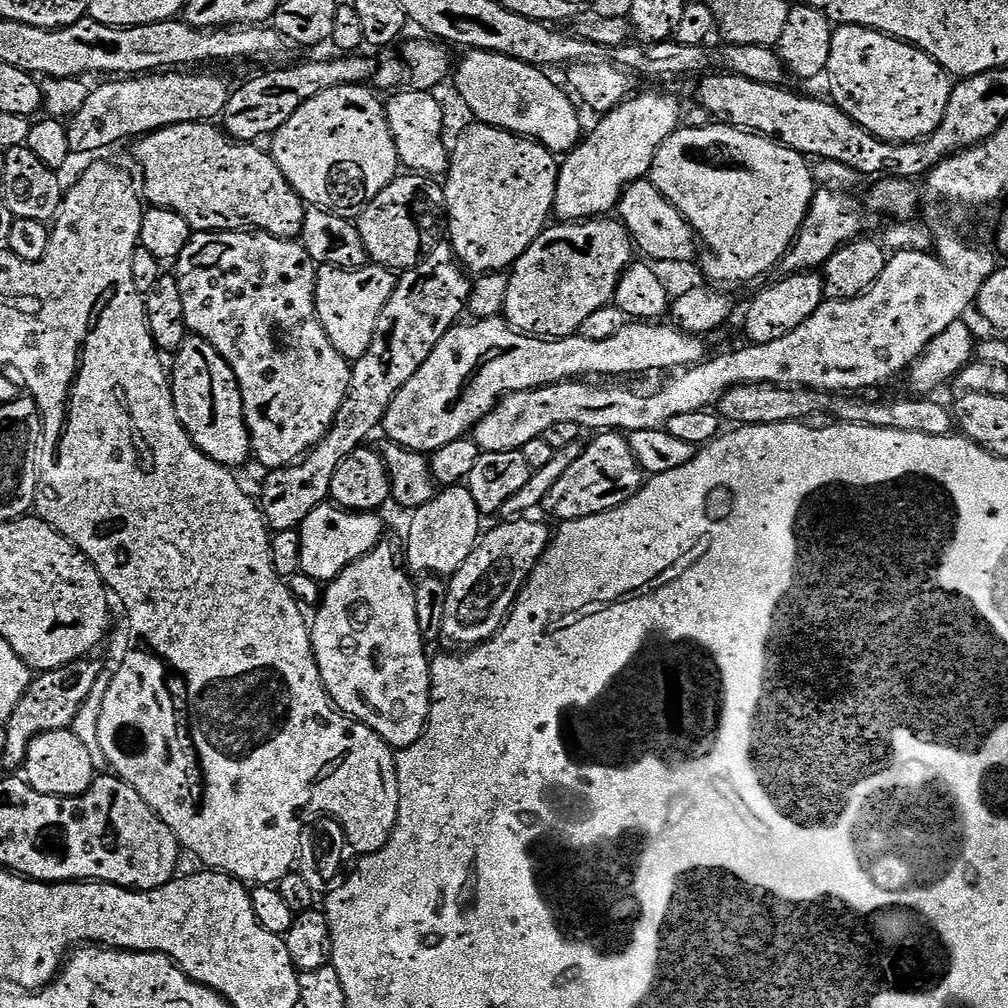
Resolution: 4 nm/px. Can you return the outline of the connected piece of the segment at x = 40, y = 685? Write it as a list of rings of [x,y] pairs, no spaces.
[[[75,660],[74,663],[68,663],[54,671],[39,673],[33,679],[31,686],[15,708],[14,714],[8,717],[4,726],[7,730],[7,740],[2,760],[8,770],[16,770],[23,765],[29,743],[38,734],[53,732],[56,729],[69,729],[72,726],[77,718],[78,710],[85,704],[95,682],[103,673],[104,668],[94,661]]]

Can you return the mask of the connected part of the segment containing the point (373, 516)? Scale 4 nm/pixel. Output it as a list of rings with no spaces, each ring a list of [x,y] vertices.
[[[331,502],[319,504],[299,526],[301,538],[300,571],[319,582],[330,582],[346,566],[358,562],[370,550],[374,550],[385,539],[383,515],[375,512],[348,512]]]

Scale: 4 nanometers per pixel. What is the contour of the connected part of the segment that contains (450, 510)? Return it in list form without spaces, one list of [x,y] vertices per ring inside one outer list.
[[[448,486],[437,491],[433,500],[415,509],[411,516],[404,558],[409,571],[414,574],[451,576],[476,548],[482,534],[482,513],[478,510],[478,502],[474,502],[474,494],[470,494],[466,486]]]

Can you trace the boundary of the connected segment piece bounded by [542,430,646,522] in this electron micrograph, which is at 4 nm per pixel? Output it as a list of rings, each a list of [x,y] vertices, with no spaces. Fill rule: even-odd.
[[[615,430],[601,431],[591,443],[588,442],[583,454],[558,478],[554,490],[546,494],[542,505],[556,522],[581,520],[594,514],[602,514],[622,506],[634,494],[638,494],[646,483],[646,473],[634,458],[634,450],[630,450],[627,435]]]

